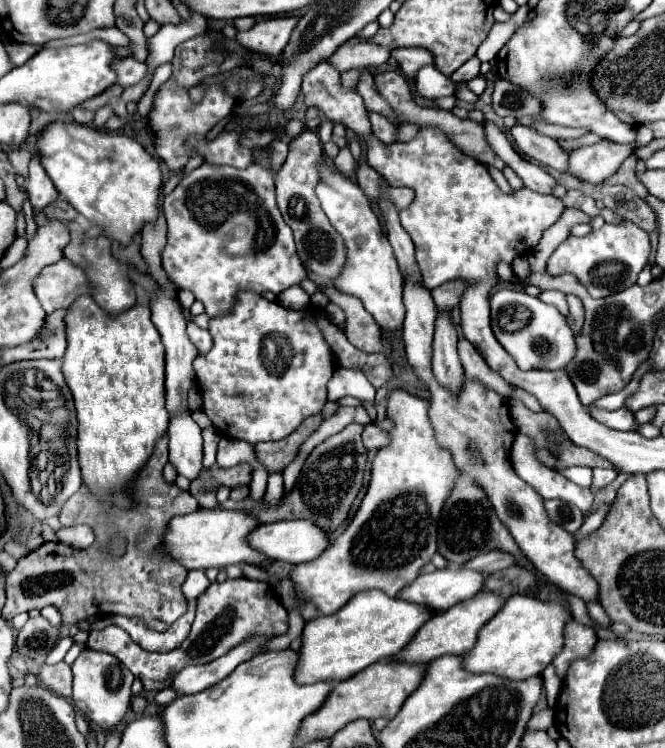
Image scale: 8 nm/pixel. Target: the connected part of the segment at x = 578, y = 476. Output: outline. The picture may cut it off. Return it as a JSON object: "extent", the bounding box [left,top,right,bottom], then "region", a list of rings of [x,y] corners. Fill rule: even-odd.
{"extent":[561,468,591,488],"region":[[[569,468],[563,470],[561,474],[579,486],[587,486],[587,488],[591,486],[591,468]]]}

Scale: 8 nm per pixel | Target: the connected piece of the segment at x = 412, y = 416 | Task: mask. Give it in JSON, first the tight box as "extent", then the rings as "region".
{"extent":[291,388,459,614],"region":[[[395,388],[389,392],[387,418],[393,422],[389,446],[381,448],[373,458],[371,482],[357,514],[321,558],[293,566],[291,580],[297,590],[323,614],[337,612],[363,590],[381,590],[391,598],[397,596],[437,552],[441,508],[453,492],[459,470],[453,454],[437,444],[429,408],[429,400],[405,390]]]}

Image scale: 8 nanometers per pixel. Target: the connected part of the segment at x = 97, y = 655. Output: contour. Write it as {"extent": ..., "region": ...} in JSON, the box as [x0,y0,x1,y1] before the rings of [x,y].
{"extent":[73,648,135,730],"region":[[[83,648],[79,658],[73,662],[73,702],[89,722],[103,724],[105,730],[111,730],[127,712],[133,678],[135,676],[129,672],[129,668],[123,666],[115,656]]]}

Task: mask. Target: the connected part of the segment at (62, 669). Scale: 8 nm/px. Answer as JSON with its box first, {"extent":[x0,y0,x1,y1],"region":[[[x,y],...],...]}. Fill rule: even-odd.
{"extent":[37,662,71,698],"region":[[[59,662],[55,666],[43,664],[37,676],[55,694],[61,694],[65,698],[71,696],[71,666],[67,666],[65,662]]]}

